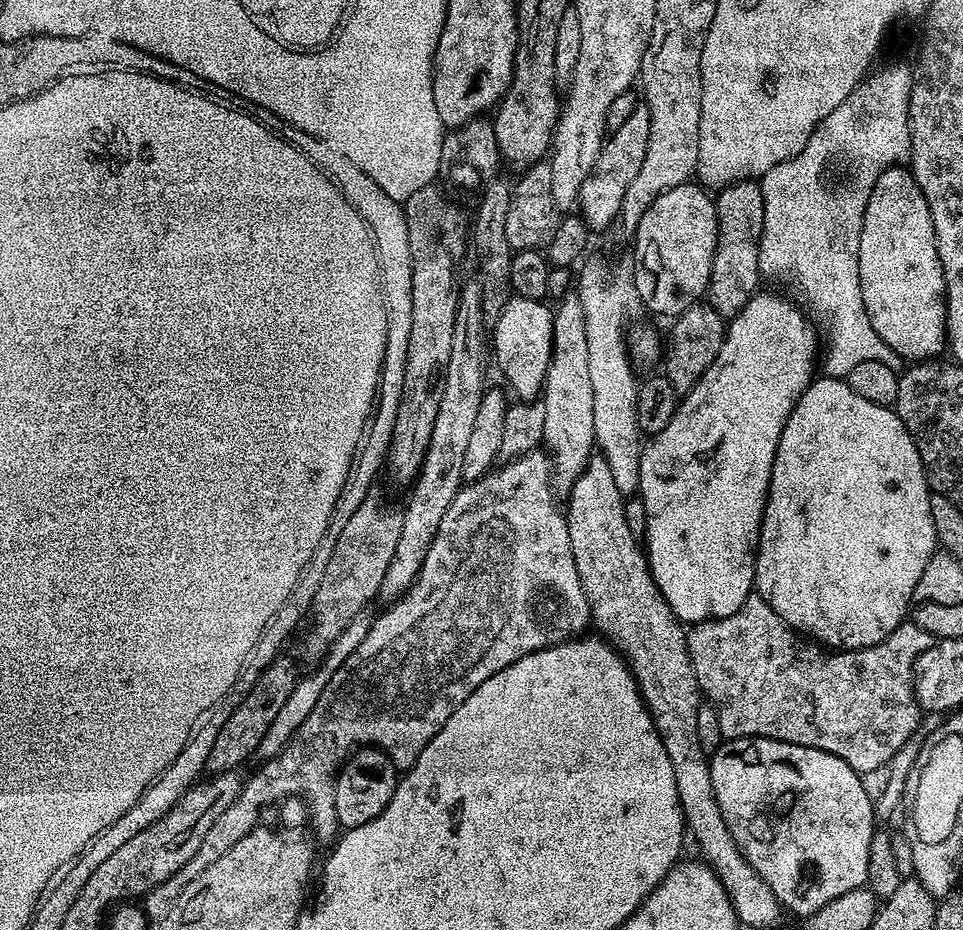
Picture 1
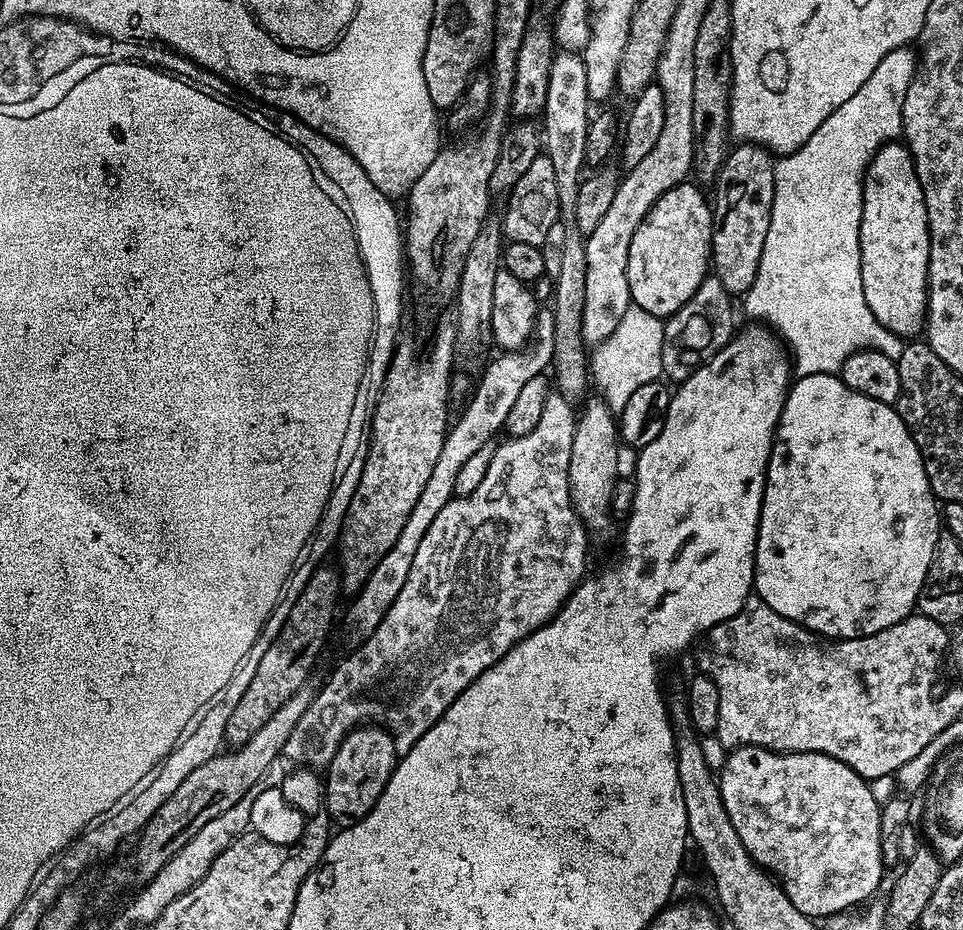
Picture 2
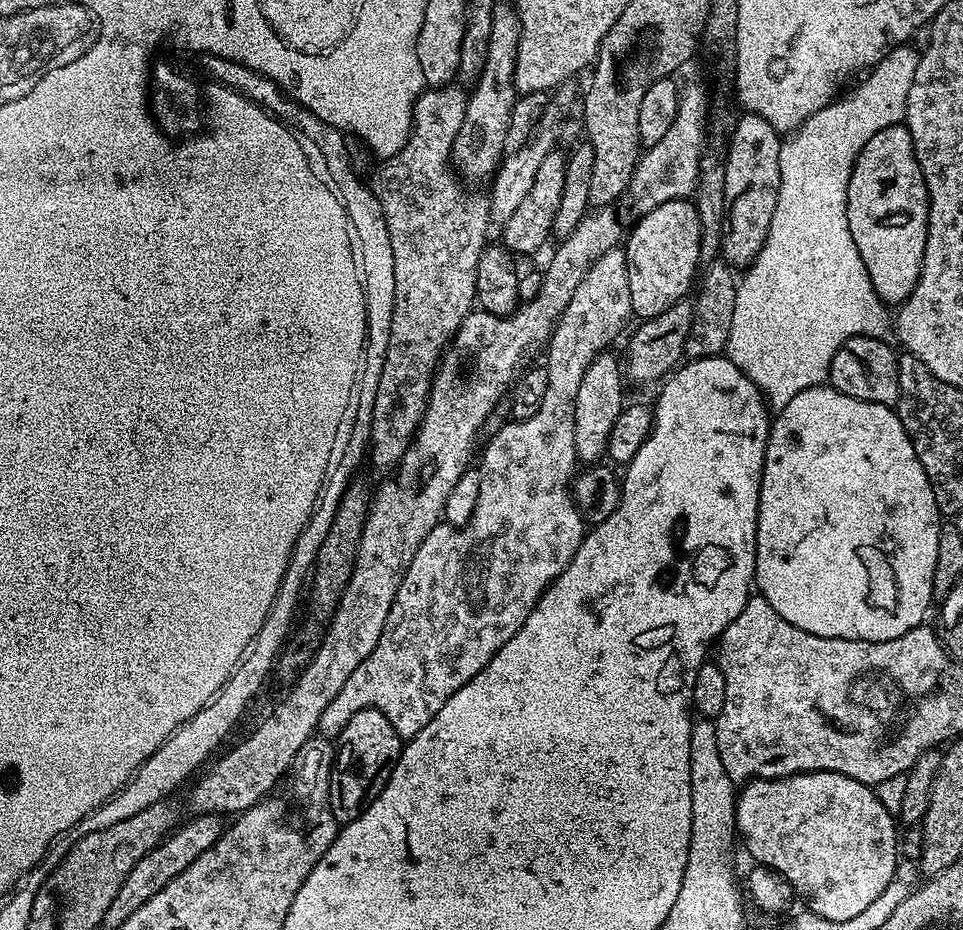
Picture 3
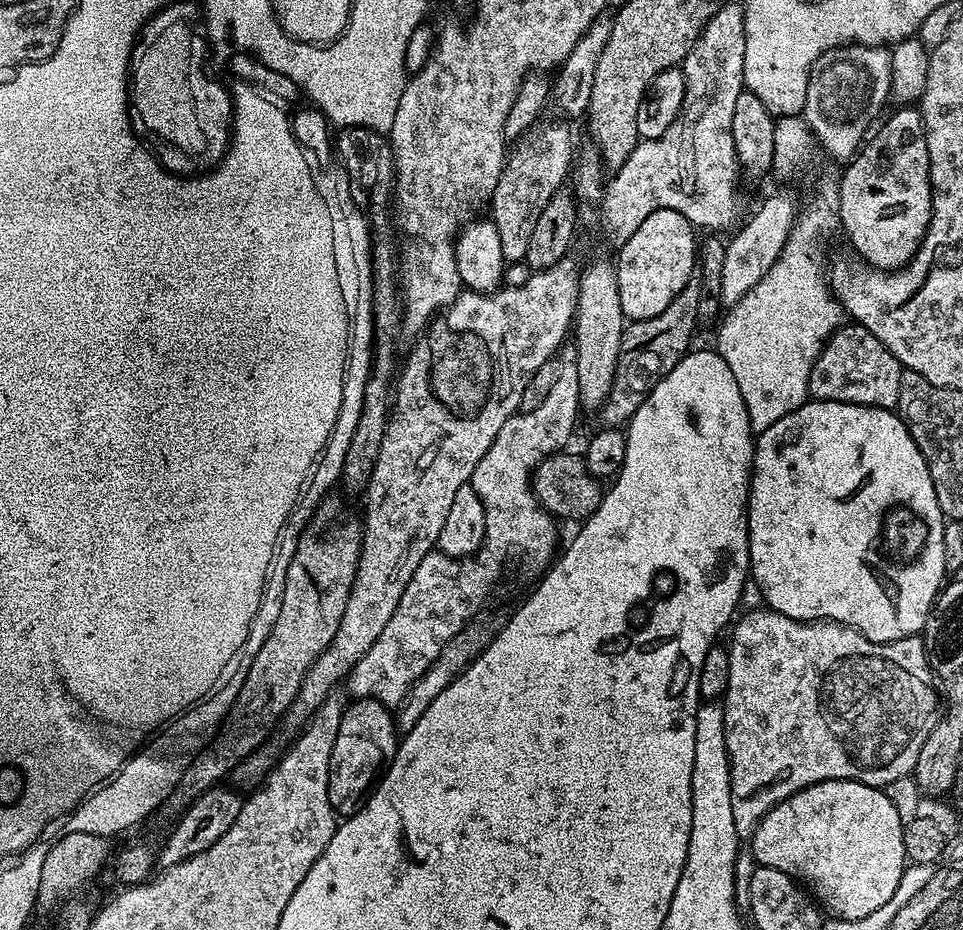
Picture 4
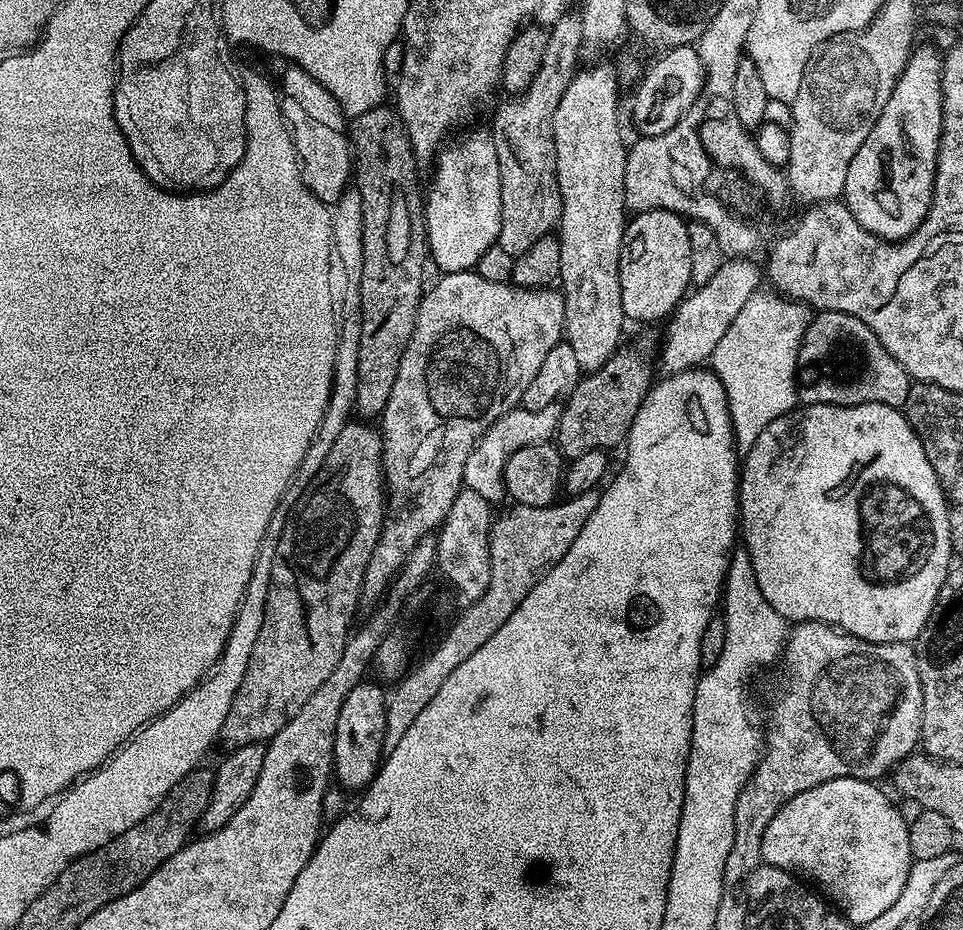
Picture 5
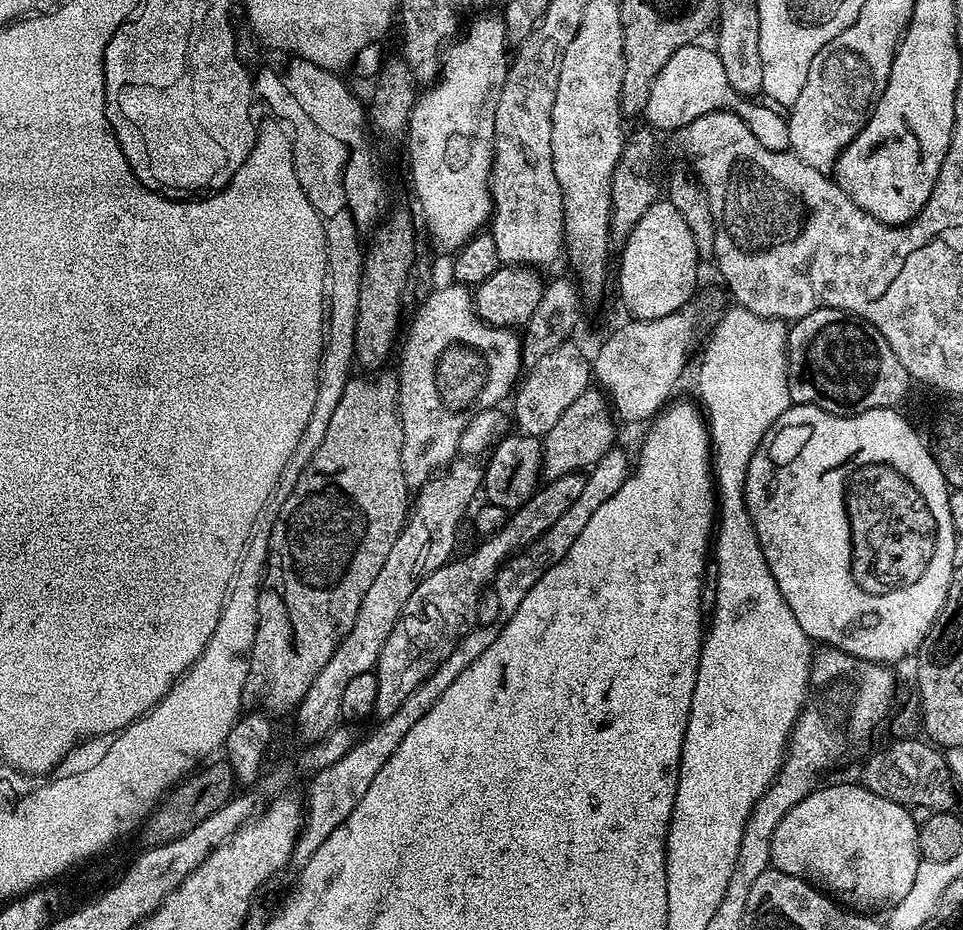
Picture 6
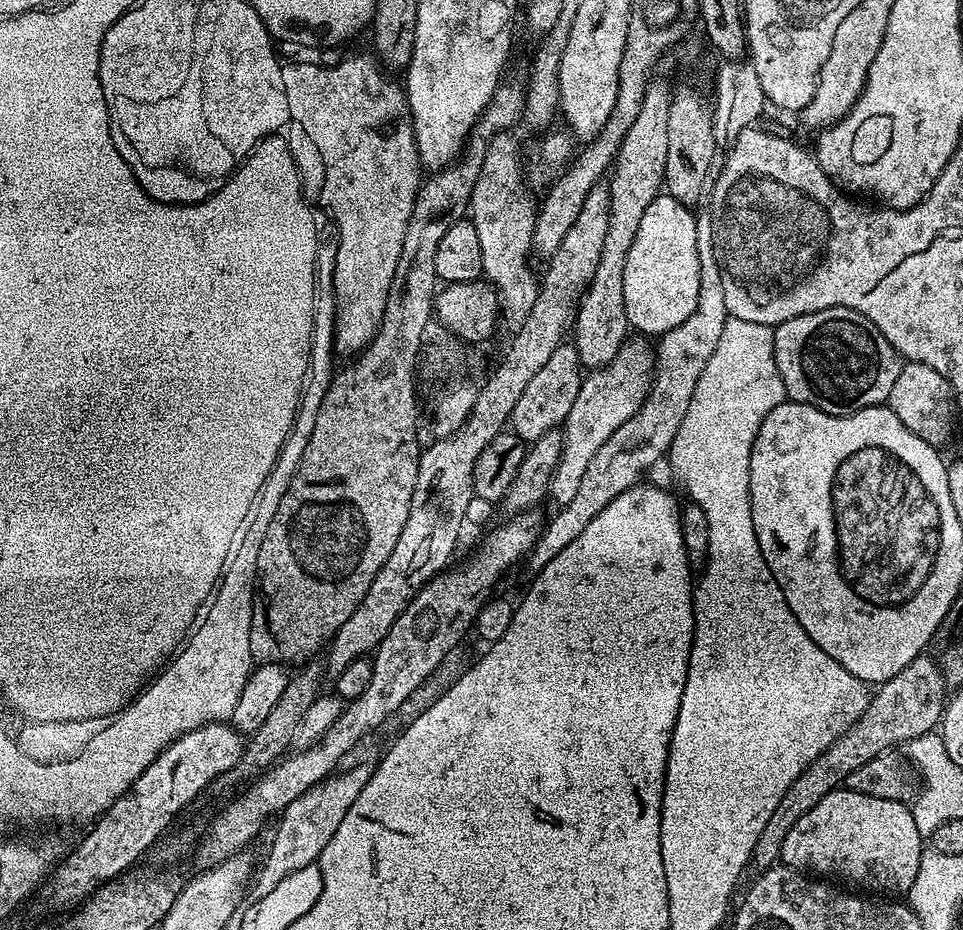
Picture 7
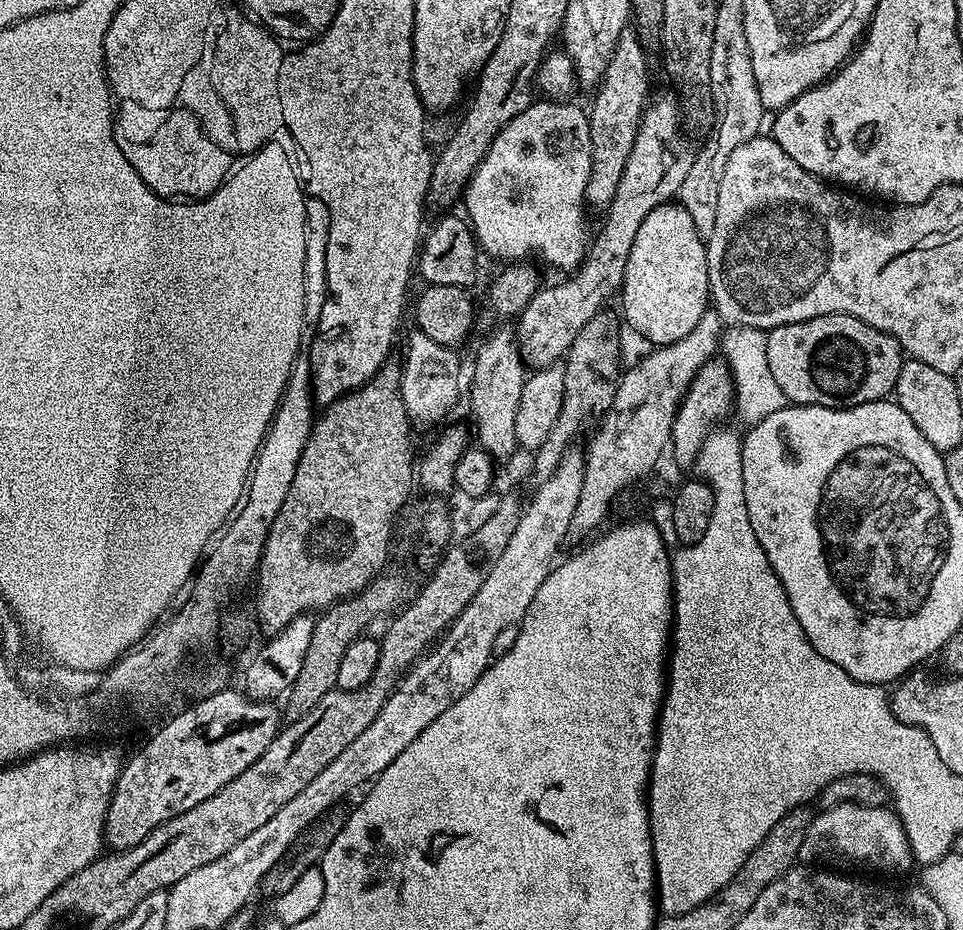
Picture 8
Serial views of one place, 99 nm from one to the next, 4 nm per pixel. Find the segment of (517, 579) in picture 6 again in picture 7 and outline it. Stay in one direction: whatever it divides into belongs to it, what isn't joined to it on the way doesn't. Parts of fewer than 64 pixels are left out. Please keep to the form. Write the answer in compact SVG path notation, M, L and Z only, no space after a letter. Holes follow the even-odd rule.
M704 210L702 213L698 212L695 217L695 242L699 258L697 307L681 326L659 337L658 348L654 350L652 385L644 404L633 418L627 419L598 448L586 466L577 493L545 525L543 534L529 552L526 562L533 573L544 569L547 563L552 562L566 546L574 542L618 494L635 487L641 481L640 476L667 455L668 448L682 426L682 419L686 416L687 407L694 396L698 378L714 354L714 349L722 338L725 322L730 318L726 310L721 270L718 268L717 259L714 258L712 215Z

